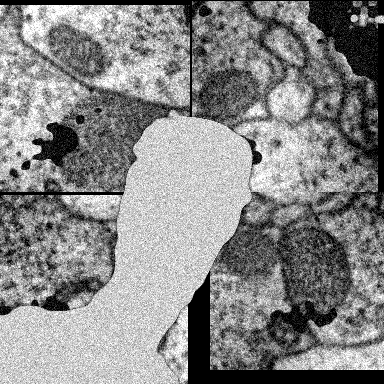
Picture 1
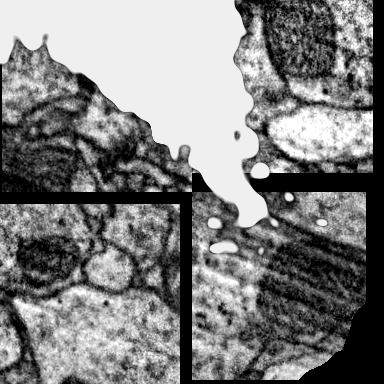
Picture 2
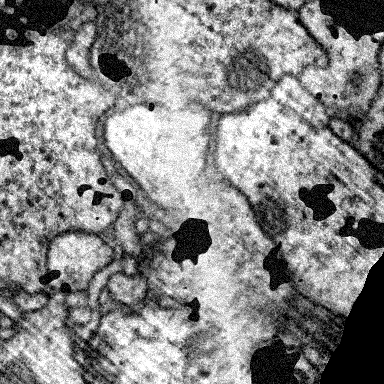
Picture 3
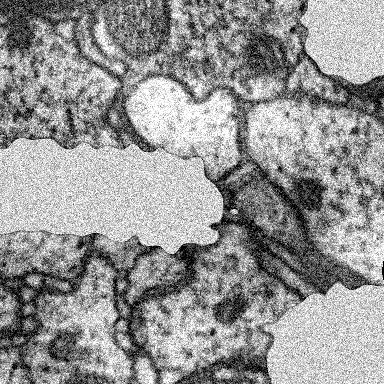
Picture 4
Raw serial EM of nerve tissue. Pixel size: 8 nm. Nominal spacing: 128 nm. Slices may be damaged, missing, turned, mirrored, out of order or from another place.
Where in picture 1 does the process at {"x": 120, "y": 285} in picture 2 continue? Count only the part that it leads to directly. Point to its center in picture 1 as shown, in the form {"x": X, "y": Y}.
{"x": 290, "y": 100}

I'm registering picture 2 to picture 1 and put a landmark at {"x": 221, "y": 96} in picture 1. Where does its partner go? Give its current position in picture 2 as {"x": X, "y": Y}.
{"x": 42, "y": 258}

